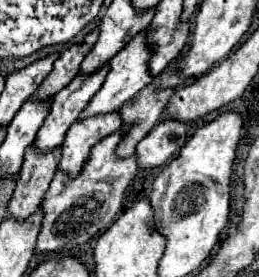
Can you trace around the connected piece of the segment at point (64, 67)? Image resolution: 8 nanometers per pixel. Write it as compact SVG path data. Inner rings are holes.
M94 29L92 33L88 33L86 39L84 39L84 43L72 45L66 51L60 53L60 57L54 63L54 69L42 81L40 89L34 95L38 101L48 101L48 97L52 97L60 89L64 89L64 85L68 85L68 81L72 81L72 77L76 77L76 73L80 69L80 63L84 61L84 57L92 51L92 47L96 43L96 33L98 33L98 29Z

